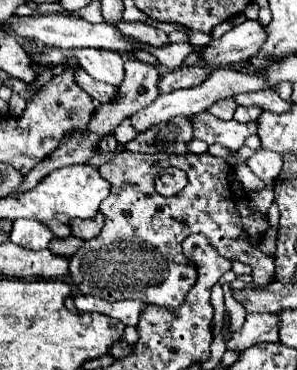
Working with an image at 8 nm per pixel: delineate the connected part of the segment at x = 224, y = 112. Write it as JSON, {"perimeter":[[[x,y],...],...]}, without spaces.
{"perimeter":[[[227,97],[227,99],[221,99],[219,103],[213,103],[207,111],[209,111],[211,115],[219,117],[219,119],[233,119],[237,107],[239,107],[239,105],[235,103],[235,99],[233,99],[233,97]]]}

